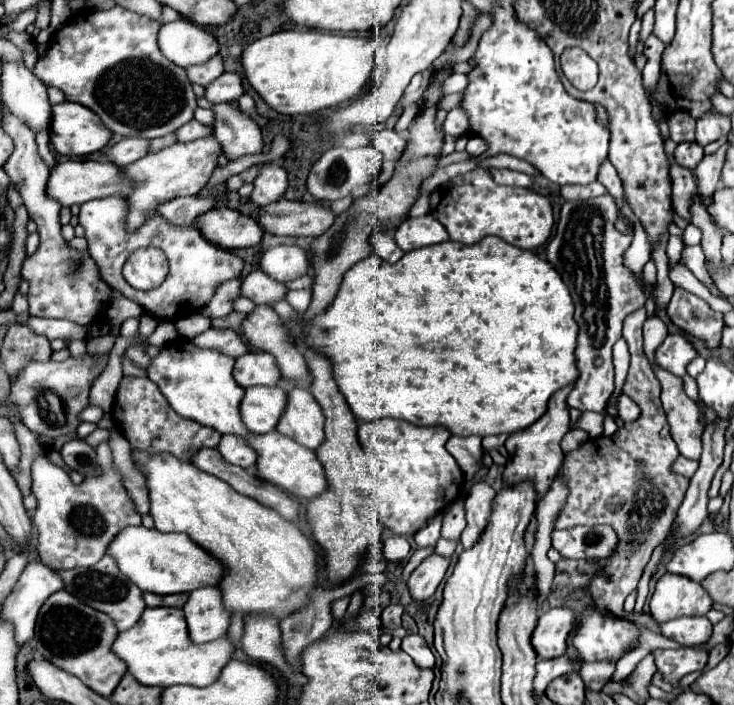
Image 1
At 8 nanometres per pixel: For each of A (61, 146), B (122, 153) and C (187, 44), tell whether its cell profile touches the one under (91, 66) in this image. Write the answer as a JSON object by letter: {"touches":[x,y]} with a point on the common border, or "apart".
{"A":{"touches":[94,113]},"B":{"touches":[137,136]},"C":{"touches":[163,54]}}

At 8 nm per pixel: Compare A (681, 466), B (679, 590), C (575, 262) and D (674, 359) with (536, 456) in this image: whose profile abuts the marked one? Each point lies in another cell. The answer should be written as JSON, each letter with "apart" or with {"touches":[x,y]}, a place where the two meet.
{"A":"apart","B":"apart","C":{"touches":[567,398]},"D":"apart"}

